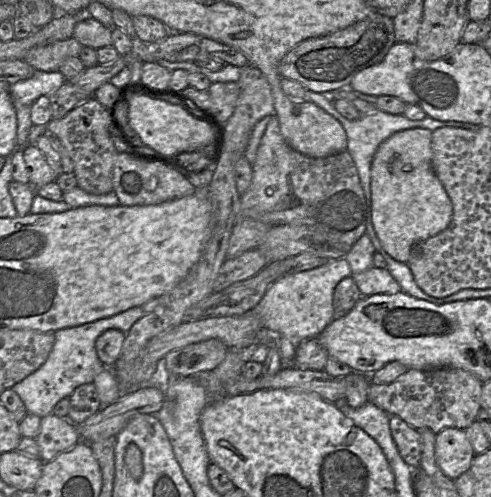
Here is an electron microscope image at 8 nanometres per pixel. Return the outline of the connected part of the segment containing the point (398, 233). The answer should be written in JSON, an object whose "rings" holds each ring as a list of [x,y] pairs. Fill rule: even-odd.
{"rings":[[[411,128],[398,131],[378,147],[371,164],[371,219],[386,253],[407,263],[413,248],[444,231],[453,207],[432,165],[432,131]]]}

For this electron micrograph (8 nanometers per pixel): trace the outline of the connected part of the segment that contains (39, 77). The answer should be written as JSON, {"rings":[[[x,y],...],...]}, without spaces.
{"rings":[[[35,70],[31,78],[11,83],[9,92],[14,106],[32,105],[40,96],[49,96],[66,82],[67,79],[59,71]]]}

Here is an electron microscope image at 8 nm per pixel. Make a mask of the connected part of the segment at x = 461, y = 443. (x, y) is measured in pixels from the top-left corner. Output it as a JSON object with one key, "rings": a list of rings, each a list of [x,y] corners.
{"rings":[[[448,427],[435,437],[435,460],[448,478],[455,480],[471,466],[475,456],[465,430]]]}

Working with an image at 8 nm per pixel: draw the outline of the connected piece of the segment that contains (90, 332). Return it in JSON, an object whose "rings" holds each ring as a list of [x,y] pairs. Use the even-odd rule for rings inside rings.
{"rings":[[[133,307],[107,318],[55,331],[54,346],[47,360],[38,370],[16,383],[11,389],[21,398],[28,413],[41,418],[51,414],[60,400],[70,397],[78,386],[93,383],[96,375],[106,367],[97,355],[96,339],[108,329],[117,329],[126,334],[144,315],[146,313],[141,307]]]}

